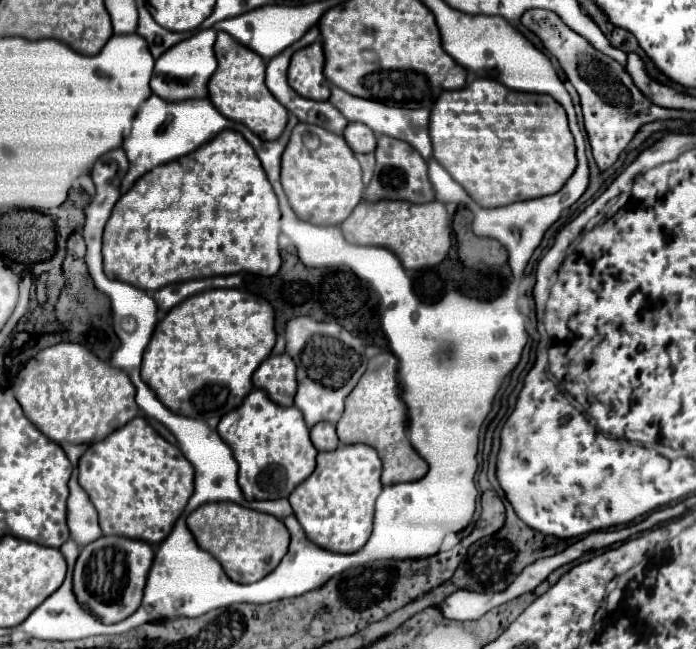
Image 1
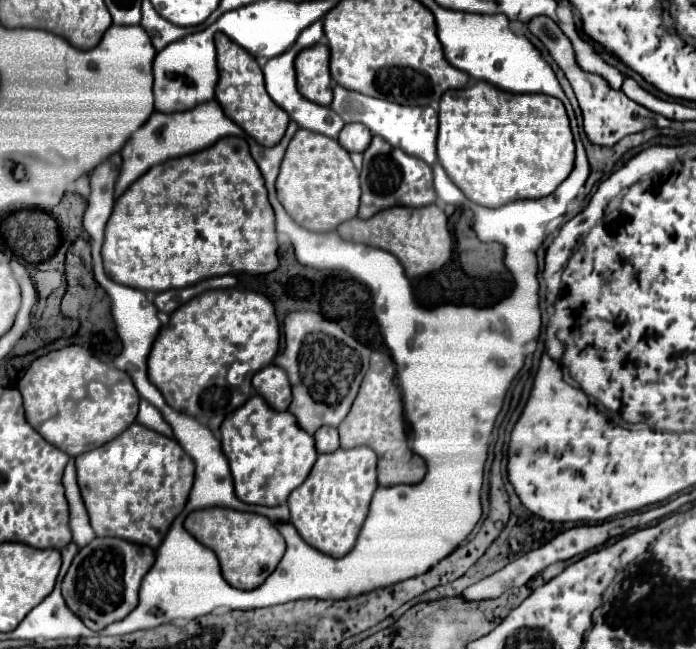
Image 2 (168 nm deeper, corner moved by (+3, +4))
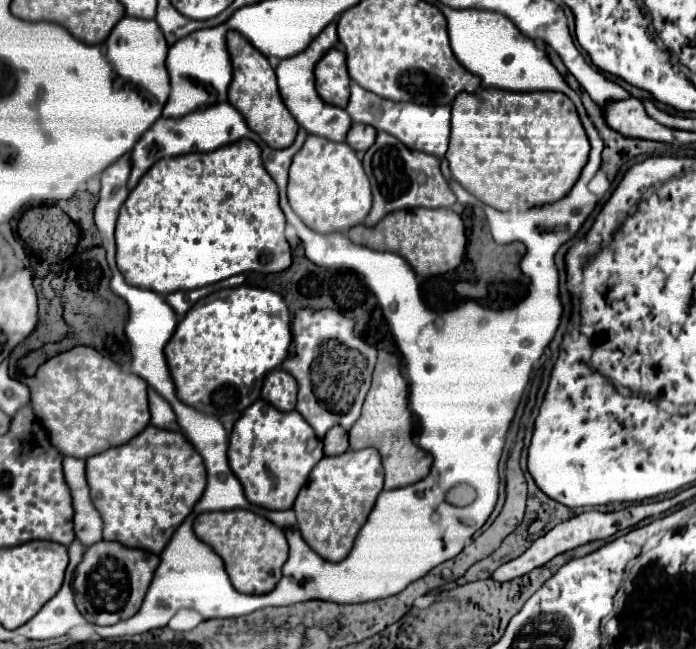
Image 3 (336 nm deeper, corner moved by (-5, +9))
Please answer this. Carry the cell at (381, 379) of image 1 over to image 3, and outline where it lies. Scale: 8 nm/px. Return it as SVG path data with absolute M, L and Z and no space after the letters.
M380 351L378 363L372 377L372 387L364 401L362 417L350 429L350 449L358 451L364 447L374 447L382 455L382 465L386 471L384 489L396 489L402 485L416 483L430 473L432 457L412 445L410 439L410 409L408 409L408 381L400 373L400 359L392 353Z

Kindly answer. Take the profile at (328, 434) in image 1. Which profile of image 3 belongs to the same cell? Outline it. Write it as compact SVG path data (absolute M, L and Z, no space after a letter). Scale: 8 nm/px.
M332 427L324 437L324 453L342 455L344 451L348 451L348 433L340 427Z

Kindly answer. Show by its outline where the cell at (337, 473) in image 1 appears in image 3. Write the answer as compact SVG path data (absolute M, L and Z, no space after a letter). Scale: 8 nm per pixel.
M376 449L346 451L336 457L324 457L310 473L308 483L300 489L294 513L302 539L326 561L342 561L354 543L354 537L368 519L374 501L382 493L384 469Z

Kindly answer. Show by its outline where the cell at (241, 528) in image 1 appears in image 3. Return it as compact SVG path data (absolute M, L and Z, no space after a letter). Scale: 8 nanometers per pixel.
M246 509L212 511L196 517L194 533L222 557L224 569L236 591L248 595L264 595L272 591L280 581L280 569L288 559L288 543L284 531L268 519Z

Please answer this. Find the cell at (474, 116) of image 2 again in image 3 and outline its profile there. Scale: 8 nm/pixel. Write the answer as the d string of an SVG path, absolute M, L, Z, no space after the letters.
M502 89L460 93L452 103L452 135L446 153L452 177L476 199L498 211L514 211L520 207L532 209L560 201L578 181L590 153L590 143L576 107L572 109L572 103L570 107L564 107L560 99L568 97L554 91L514 93Z

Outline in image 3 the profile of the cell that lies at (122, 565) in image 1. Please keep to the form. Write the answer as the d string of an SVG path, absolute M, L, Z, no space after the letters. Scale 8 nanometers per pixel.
M100 541L86 549L84 559L74 571L74 591L78 611L94 625L116 625L132 617L148 591L158 567L158 555L144 549L128 549L116 541Z

